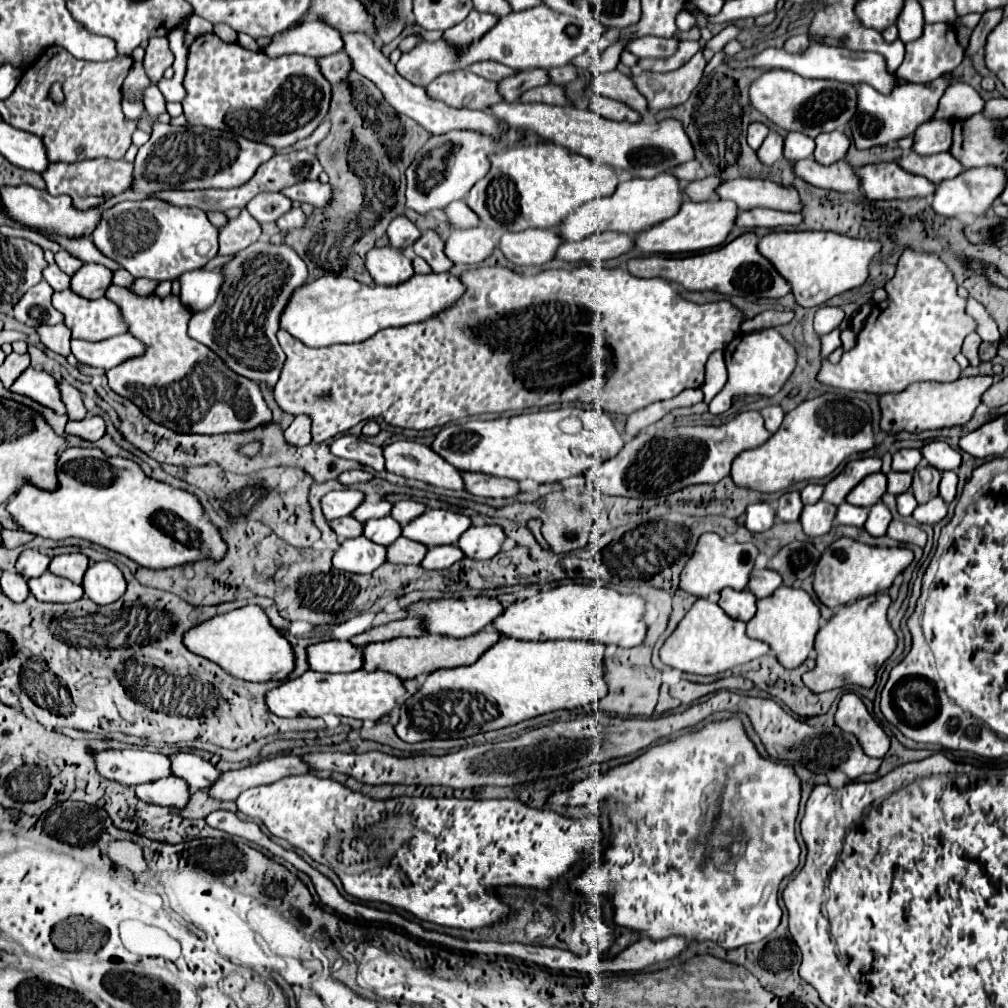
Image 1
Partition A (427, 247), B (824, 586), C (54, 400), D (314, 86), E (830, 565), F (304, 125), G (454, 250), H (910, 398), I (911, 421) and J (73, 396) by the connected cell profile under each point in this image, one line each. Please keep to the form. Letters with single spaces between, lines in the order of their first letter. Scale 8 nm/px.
A
B E
C
D F
G
H I
J

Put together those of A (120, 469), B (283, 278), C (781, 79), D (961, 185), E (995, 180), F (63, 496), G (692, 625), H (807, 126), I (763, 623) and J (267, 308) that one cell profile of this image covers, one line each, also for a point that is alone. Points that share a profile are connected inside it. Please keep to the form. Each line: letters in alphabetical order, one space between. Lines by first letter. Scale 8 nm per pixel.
A F
B J
C H
D E
G
I

